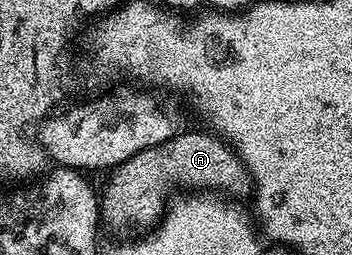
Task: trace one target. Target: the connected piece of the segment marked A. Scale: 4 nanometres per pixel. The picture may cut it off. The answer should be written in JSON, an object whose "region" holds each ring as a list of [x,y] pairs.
{"region":[[[206,131],[207,133],[183,133],[180,137],[177,135],[172,136],[169,141],[166,142],[165,147],[158,148],[147,148],[142,152],[139,152],[134,157],[129,158],[128,161],[124,162],[118,168],[110,174],[112,176],[107,181],[107,186],[101,189],[101,217],[104,222],[107,221],[115,229],[135,229],[138,225],[148,225],[148,227],[154,226],[156,222],[160,220],[161,214],[165,209],[165,201],[163,205],[163,181],[168,181],[171,185],[219,185],[218,192],[223,195],[234,195],[236,198],[243,199],[243,196],[252,192],[253,186],[251,184],[251,173],[248,171],[243,162],[239,159],[239,154],[223,140],[222,137],[216,135],[214,132]]]}

